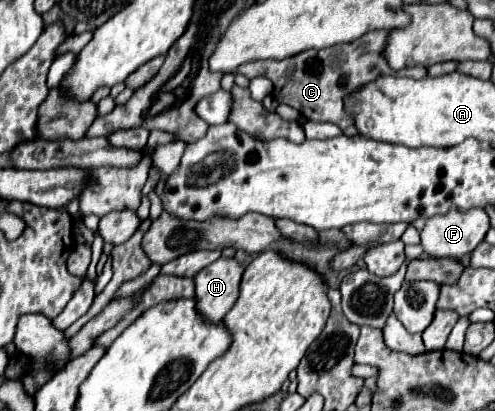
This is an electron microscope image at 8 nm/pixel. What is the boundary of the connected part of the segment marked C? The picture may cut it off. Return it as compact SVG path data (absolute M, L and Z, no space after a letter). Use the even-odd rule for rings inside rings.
M374 30L366 32L358 40L350 44L336 44L324 50L308 50L298 56L286 58L286 60L258 60L242 64L236 74L242 74L246 78L254 76L266 76L274 84L274 100L280 104L288 104L296 108L300 114L304 114L312 122L332 122L346 130L352 124L352 118L344 112L344 96L350 94L350 90L376 80L380 74L392 74L392 76L410 76L410 78L424 78L424 68L406 68L402 72L394 72L386 60L386 42L388 42L388 30Z

